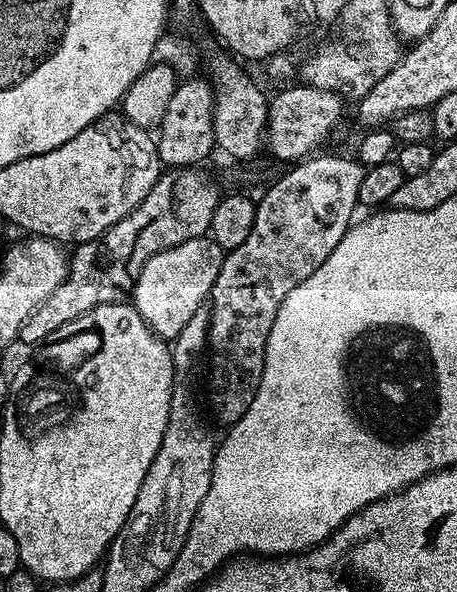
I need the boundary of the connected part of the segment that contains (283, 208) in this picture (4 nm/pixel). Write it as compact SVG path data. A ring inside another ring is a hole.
M323 154L295 163L285 169L288 171L276 183L268 186L266 196L256 203L254 228L250 236L246 236L245 242L238 244L238 248L225 253L218 280L214 280L207 345L210 358L212 354L212 367L208 370L208 398L213 402L212 410L217 420L223 424L237 422L246 408L254 404L258 384L262 384L266 340L270 336L270 328L274 328L274 316L278 316L282 300L286 300L290 291L298 288L306 276L314 276L314 272L322 268L326 256L338 248L338 240L342 240L348 227L353 225L352 213L358 210L358 184L362 184L365 167L351 157Z

